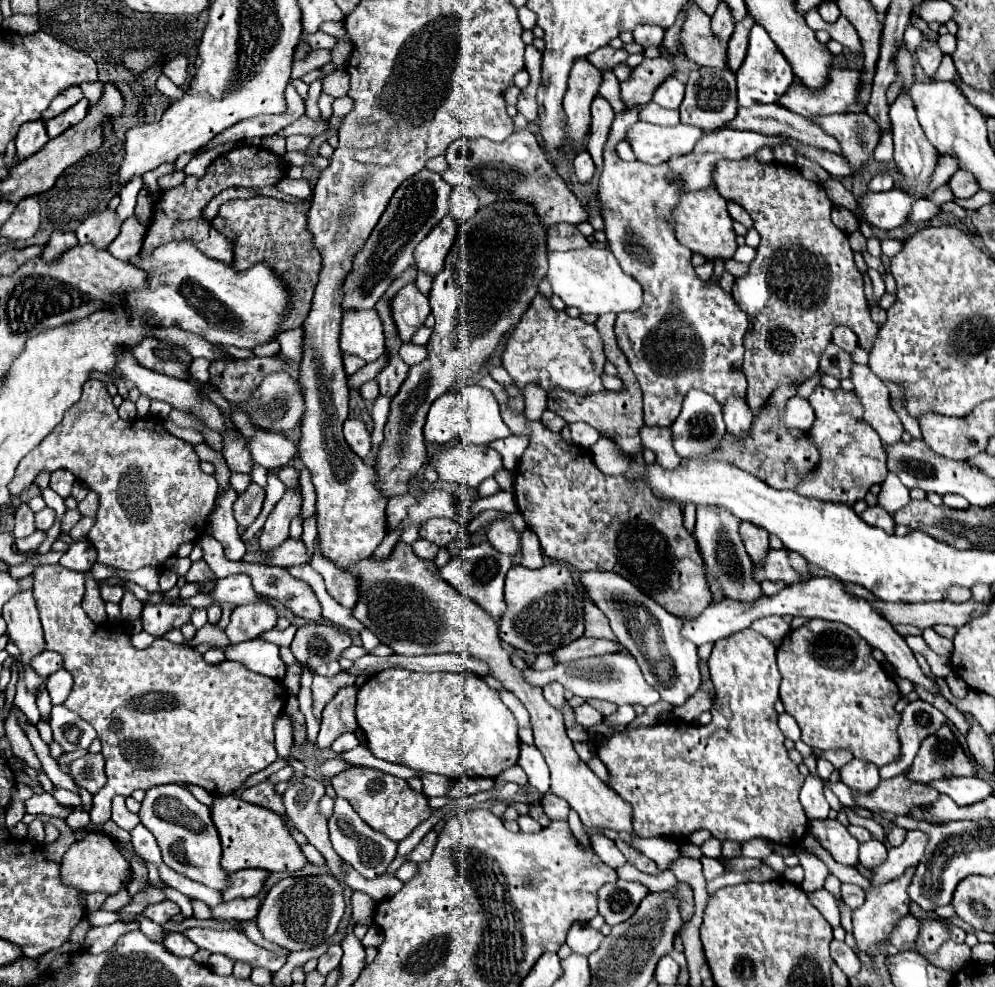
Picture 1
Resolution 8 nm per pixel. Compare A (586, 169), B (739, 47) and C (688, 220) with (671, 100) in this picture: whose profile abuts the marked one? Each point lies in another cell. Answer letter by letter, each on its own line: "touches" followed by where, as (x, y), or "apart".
A: apart
B: apart
C: apart

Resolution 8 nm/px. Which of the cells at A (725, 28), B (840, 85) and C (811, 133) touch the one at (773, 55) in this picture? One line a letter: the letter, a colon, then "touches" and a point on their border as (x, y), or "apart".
A: apart
B: touches (785, 91)
C: touches (758, 102)

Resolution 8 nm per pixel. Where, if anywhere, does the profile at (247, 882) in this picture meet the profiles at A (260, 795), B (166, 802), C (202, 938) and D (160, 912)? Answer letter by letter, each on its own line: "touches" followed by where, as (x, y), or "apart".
A: apart
B: touches (228, 883)
C: apart
D: apart

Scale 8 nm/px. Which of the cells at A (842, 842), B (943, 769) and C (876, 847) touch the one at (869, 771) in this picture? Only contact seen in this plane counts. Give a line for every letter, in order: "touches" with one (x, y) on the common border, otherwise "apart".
A: apart
B: apart
C: apart

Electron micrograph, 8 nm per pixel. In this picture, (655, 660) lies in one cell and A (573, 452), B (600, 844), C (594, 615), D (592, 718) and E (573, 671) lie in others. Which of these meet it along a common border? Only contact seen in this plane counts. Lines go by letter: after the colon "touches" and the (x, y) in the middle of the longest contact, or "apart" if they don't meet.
A: touches (637, 588)
B: apart
C: touches (606, 617)
D: apart
E: touches (644, 676)

